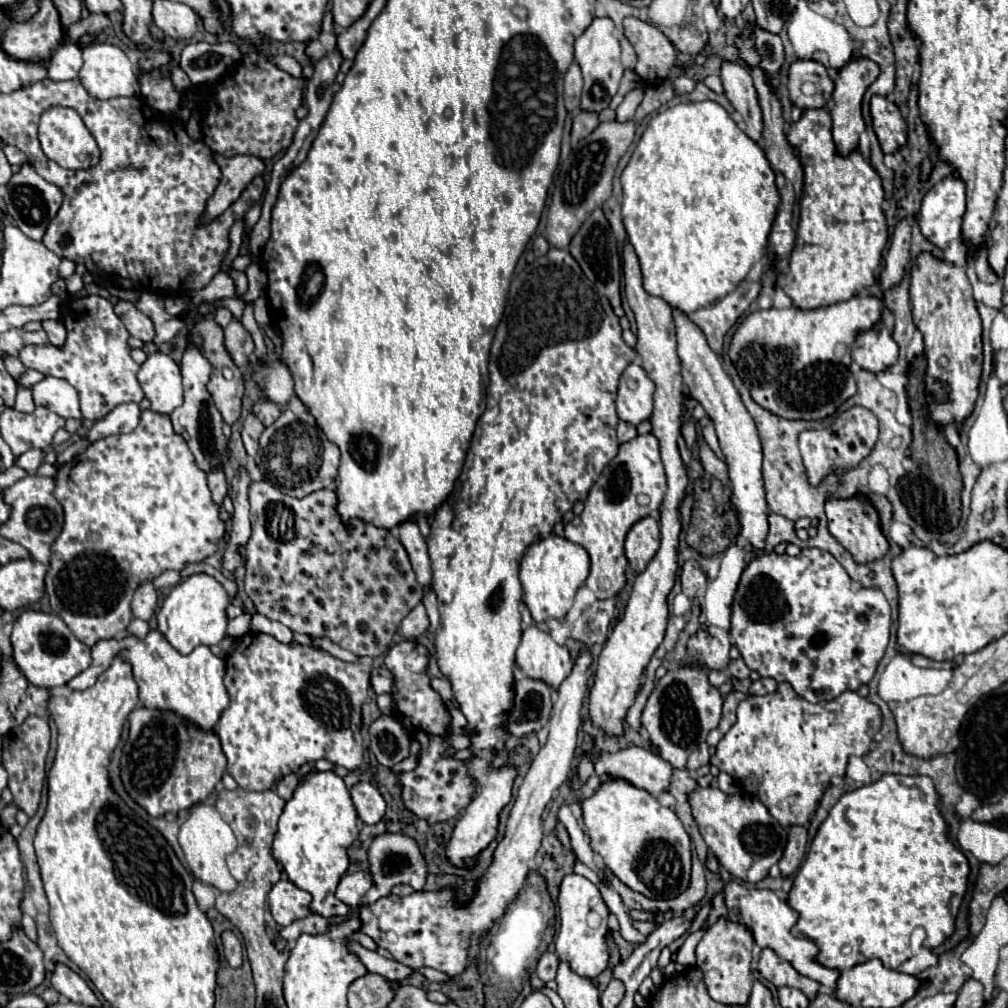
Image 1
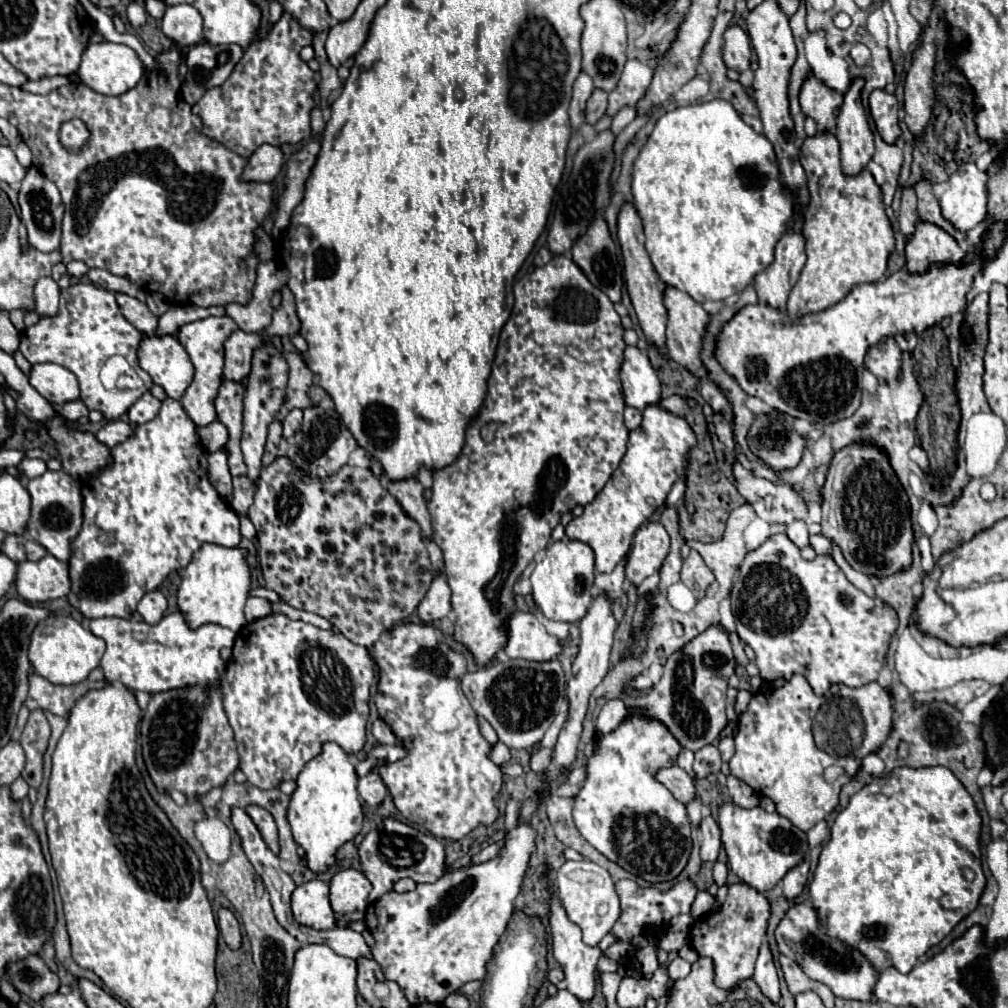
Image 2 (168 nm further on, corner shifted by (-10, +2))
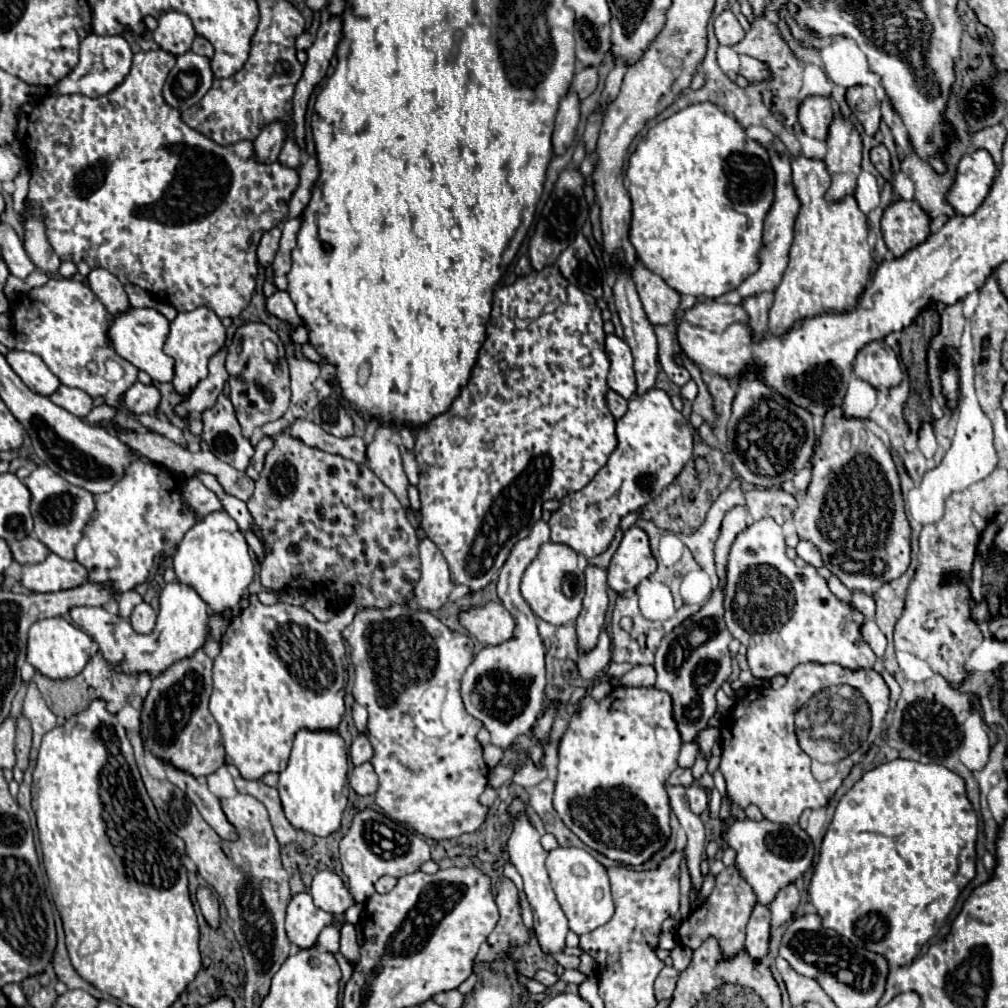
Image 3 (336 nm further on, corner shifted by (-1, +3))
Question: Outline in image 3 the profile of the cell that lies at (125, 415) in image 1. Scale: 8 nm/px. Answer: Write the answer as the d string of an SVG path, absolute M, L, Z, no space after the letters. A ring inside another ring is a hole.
M135 382L127 392L125 392L125 408L131 414L151 414L159 406L159 390L155 386L145 386L141 382Z

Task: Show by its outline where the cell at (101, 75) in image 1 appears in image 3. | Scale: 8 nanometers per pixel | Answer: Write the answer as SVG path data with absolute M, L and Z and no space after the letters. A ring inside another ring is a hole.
M89 34L81 42L81 52L79 52L79 64L57 84L59 94L85 94L89 98L97 98L103 94L109 94L115 86L119 86L125 76L131 70L131 58L133 52L129 44L125 42L123 36L97 36Z

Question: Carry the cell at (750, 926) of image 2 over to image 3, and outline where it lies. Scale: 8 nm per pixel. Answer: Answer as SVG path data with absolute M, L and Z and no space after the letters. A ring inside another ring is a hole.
M733 866L725 868L717 876L715 888L705 900L705 904L697 912L693 912L687 920L683 920L679 928L679 942L691 950L697 950L707 938L715 936L719 940L721 960L731 960L745 950L745 926L749 922L749 916L755 904L757 904L757 898L753 896L753 890L749 888L749 884L745 884L745 880L737 876L737 870Z

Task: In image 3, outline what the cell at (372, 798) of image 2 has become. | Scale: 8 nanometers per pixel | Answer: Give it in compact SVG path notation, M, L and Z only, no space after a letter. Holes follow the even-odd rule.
M365 762L365 764L357 766L357 768L353 768L349 784L359 796L375 794L375 790L377 790L377 774L373 772L373 766L369 762Z

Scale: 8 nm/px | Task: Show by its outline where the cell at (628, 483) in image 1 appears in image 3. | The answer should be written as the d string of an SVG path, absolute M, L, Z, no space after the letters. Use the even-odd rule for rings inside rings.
M651 388L643 396L629 402L629 410L617 420L617 448L609 456L605 468L581 490L565 496L561 508L553 512L551 540L571 546L587 560L603 554L619 530L619 522L629 512L641 510L669 486L693 454L693 436L687 420L671 406L669 396Z

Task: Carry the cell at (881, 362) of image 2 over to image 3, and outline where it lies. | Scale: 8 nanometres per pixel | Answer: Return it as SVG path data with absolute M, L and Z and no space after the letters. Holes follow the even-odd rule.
M869 342L855 358L853 372L857 378L869 382L875 388L897 386L903 378L897 354L883 342Z

